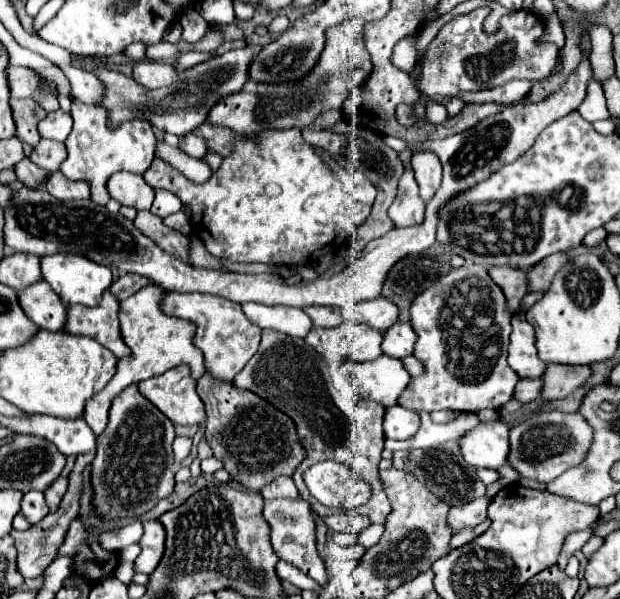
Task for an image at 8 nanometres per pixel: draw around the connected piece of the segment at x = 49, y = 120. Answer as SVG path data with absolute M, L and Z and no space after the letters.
M62 109L48 113L40 123L38 123L38 133L44 139L54 139L54 141L66 141L66 137L72 131L72 117L64 113Z

